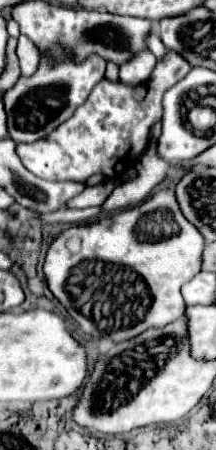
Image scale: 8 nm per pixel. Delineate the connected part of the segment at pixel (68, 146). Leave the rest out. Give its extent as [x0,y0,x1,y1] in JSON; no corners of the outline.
[16,51,192,181]

